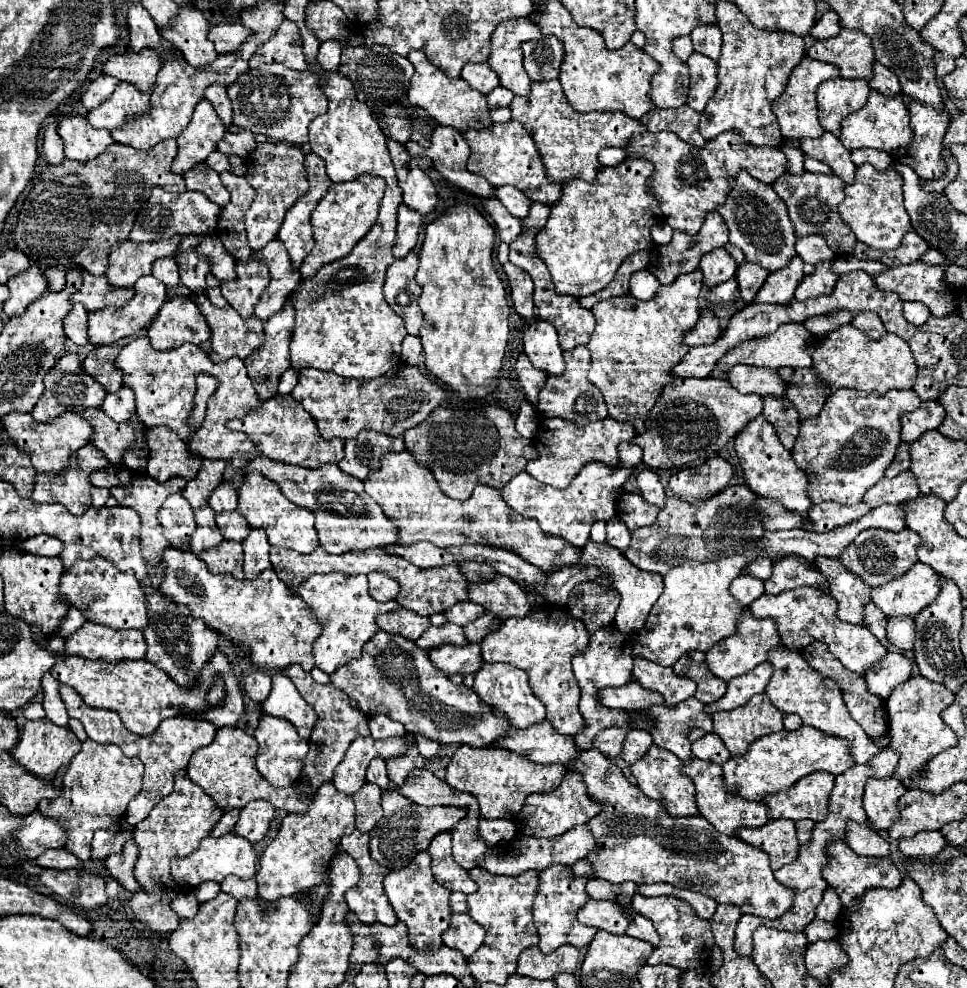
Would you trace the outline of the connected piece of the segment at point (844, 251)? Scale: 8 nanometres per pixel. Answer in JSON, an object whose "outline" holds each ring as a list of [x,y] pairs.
{"outline":[[[783,173],[775,183],[773,189],[779,193],[779,197],[785,201],[791,223],[795,227],[797,239],[807,237],[811,233],[817,233],[825,237],[827,245],[833,249],[835,255],[851,255],[853,253],[853,243],[857,237],[853,231],[845,225],[845,221],[837,213],[837,205],[843,201],[845,191],[843,191],[843,181],[837,175],[821,175],[821,173]]]}

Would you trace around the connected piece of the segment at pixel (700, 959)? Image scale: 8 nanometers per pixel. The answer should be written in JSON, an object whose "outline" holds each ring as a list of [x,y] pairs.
{"outline":[[[635,893],[633,895],[633,901],[631,901],[631,907],[639,915],[647,917],[649,921],[653,921],[653,925],[655,925],[659,937],[661,937],[659,947],[647,959],[649,965],[667,963],[667,965],[673,965],[673,967],[679,967],[679,969],[685,969],[687,971],[687,969],[695,969],[695,967],[701,967],[701,965],[707,963],[709,953],[715,947],[711,925],[709,925],[709,921],[699,919],[693,913],[691,905],[687,905],[685,901],[681,901],[677,897],[671,897],[671,895],[645,897],[645,895]]]}

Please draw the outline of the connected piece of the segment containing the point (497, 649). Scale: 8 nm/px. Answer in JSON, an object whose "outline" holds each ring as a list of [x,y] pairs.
{"outline":[[[543,609],[535,613],[531,611],[523,619],[503,621],[497,631],[489,633],[481,641],[481,651],[487,663],[509,663],[525,669],[533,693],[547,707],[547,721],[551,721],[561,735],[573,737],[585,729],[585,719],[579,713],[579,687],[573,677],[571,659],[581,653],[587,643],[589,633],[585,625],[571,617],[567,609]]]}

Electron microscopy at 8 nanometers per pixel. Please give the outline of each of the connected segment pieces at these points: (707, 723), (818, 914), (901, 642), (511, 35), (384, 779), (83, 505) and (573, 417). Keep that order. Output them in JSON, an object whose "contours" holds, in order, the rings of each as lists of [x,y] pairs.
{"contours":[[[[695,697],[681,701],[681,705],[673,705],[673,709],[651,707],[643,713],[655,719],[655,729],[649,731],[654,744],[667,749],[677,755],[681,760],[687,761],[692,757],[689,733],[691,729],[711,731],[711,715],[705,711],[707,705],[701,705]]],[[[829,887],[823,895],[823,901],[819,903],[819,907],[815,909],[815,919],[821,919],[821,921],[835,921],[837,915],[841,911],[841,903],[839,903],[839,897],[837,893]]],[[[891,617],[887,623],[887,639],[891,645],[911,651],[915,641],[915,621],[913,617]]],[[[527,17],[501,21],[501,25],[497,25],[497,29],[493,31],[491,57],[487,63],[497,73],[501,85],[515,95],[525,97],[531,89],[531,79],[523,67],[521,43],[541,37],[541,31]]],[[[373,759],[367,767],[367,781],[379,785],[381,789],[387,789],[391,785],[391,779],[387,775],[387,767],[383,759]]],[[[85,445],[81,447],[79,451],[75,452],[75,455],[69,459],[69,469],[67,473],[63,475],[37,475],[37,481],[35,481],[35,491],[31,495],[33,501],[39,501],[39,503],[63,503],[71,513],[75,515],[81,515],[87,507],[91,505],[90,492],[92,485],[90,483],[89,476],[98,470],[105,469],[109,461],[105,459],[105,455],[95,447],[95,445]]],[[[579,345],[571,351],[563,353],[567,367],[563,375],[549,375],[545,387],[539,393],[539,405],[537,411],[543,417],[561,417],[567,421],[573,421],[577,425],[587,425],[593,421],[601,421],[605,419],[607,413],[607,405],[605,399],[601,397],[601,391],[587,379],[587,371],[591,365],[591,357],[589,357],[589,349]]]]}

